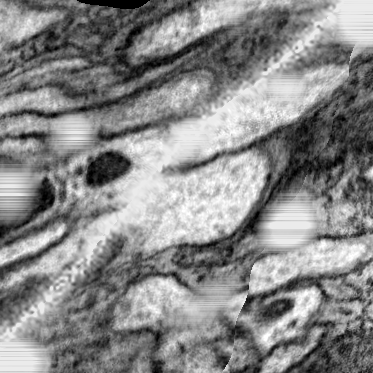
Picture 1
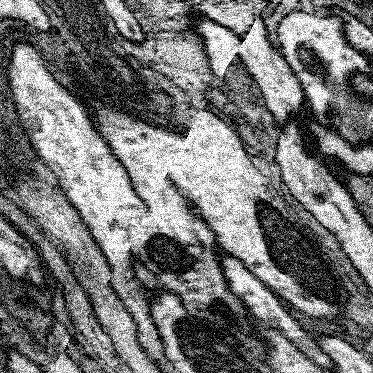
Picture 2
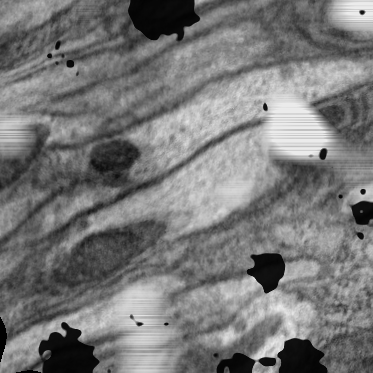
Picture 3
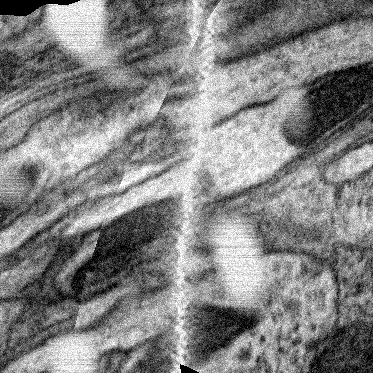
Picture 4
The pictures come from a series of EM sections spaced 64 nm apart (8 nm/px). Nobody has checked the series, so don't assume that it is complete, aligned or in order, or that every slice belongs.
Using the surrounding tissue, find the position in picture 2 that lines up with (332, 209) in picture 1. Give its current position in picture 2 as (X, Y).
(175, 61)

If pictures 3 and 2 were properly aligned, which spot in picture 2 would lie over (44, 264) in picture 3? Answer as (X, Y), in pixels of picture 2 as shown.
(306, 298)

